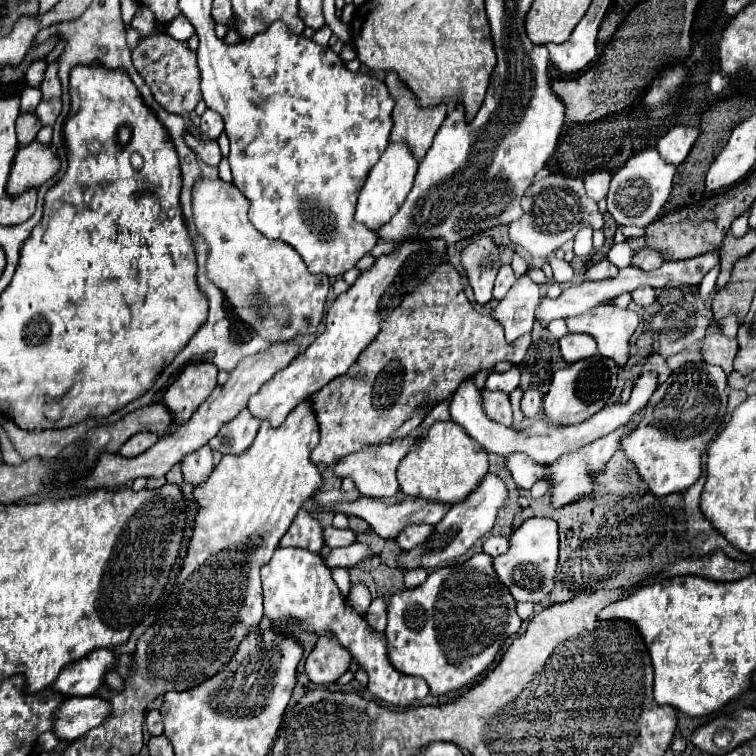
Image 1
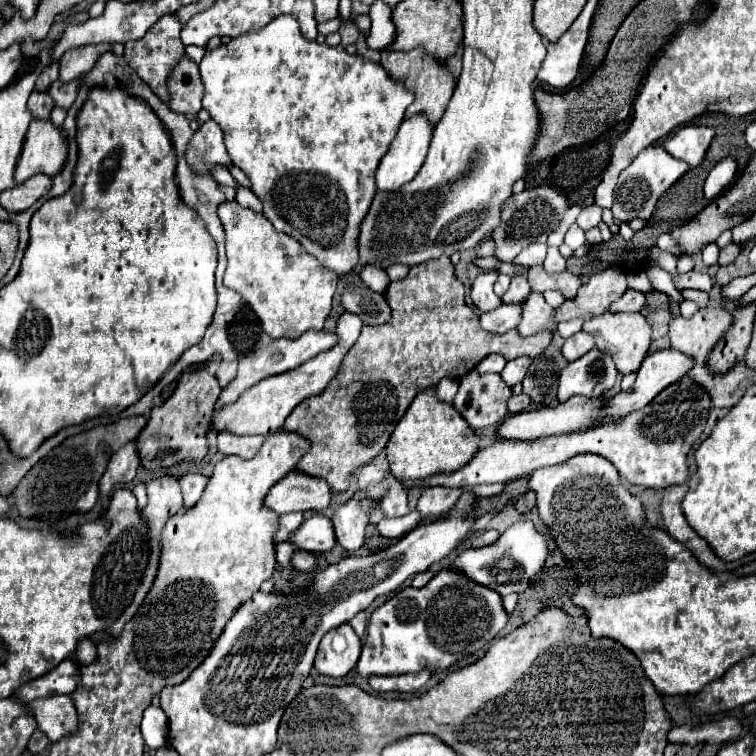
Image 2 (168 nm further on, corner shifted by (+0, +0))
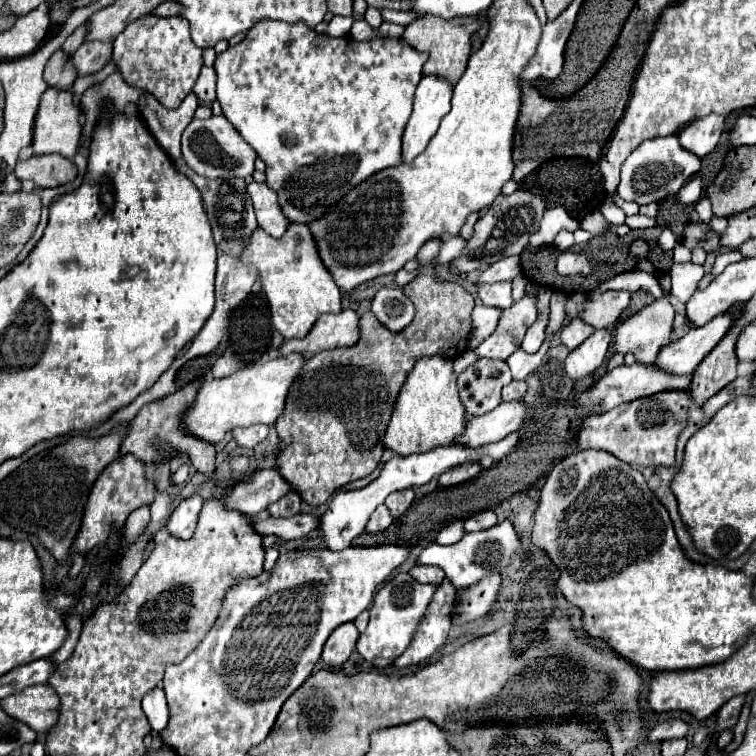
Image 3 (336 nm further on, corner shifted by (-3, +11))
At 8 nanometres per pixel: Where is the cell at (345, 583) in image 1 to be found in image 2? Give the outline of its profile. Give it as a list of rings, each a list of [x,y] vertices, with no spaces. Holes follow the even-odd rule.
[[[344,623],[324,635],[316,653],[314,667],[326,677],[344,677],[350,669],[356,667],[360,647],[362,641],[356,637],[352,627]]]

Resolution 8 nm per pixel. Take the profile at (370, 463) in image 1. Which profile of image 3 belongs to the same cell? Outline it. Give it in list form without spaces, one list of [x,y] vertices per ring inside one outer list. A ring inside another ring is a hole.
[[[409,488],[409,490],[399,490],[399,492],[393,492],[393,494],[389,494],[387,496],[387,500],[385,500],[385,506],[389,508],[389,512],[393,514],[393,518],[399,518],[409,506],[411,506],[411,502],[413,502],[413,490]]]

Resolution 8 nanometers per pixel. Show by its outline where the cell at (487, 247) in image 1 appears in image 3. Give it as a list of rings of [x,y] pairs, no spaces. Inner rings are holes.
[[[495,282],[495,284],[479,284],[479,298],[485,306],[509,308],[513,304],[511,298],[511,282]]]

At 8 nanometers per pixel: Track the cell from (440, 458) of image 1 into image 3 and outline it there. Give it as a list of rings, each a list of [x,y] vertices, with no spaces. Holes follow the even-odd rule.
[[[441,356],[425,358],[425,360],[419,360],[415,364],[415,368],[409,374],[409,380],[405,380],[405,388],[401,388],[397,408],[393,410],[389,428],[387,428],[385,438],[383,438],[383,444],[389,450],[393,450],[399,456],[411,456],[415,452],[429,452],[437,446],[453,444],[455,438],[459,438],[465,432],[465,422],[467,422],[465,408],[463,408],[463,402],[459,400],[459,394],[457,394],[457,376],[453,376],[451,364],[453,364],[451,360],[445,360]]]

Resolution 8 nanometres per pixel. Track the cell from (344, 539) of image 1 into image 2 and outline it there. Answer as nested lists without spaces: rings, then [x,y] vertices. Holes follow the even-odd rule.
[[[312,515],[298,527],[298,531],[294,531],[294,535],[290,535],[288,543],[310,553],[330,551],[336,543],[332,521],[324,515]]]

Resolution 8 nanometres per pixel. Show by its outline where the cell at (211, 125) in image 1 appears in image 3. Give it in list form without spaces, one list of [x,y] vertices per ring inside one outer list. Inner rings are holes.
[[[211,116],[207,120],[193,120],[183,132],[183,160],[191,170],[205,178],[247,178],[255,170],[257,154],[241,136],[231,128],[231,122],[221,116]]]

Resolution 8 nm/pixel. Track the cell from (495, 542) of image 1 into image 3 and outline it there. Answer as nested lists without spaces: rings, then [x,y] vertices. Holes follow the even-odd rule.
[[[483,510],[473,514],[471,518],[465,520],[465,532],[477,532],[477,530],[487,530],[497,524],[497,516],[493,510]]]

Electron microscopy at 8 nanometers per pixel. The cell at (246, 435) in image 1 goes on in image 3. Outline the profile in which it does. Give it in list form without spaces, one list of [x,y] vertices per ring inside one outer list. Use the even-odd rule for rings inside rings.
[[[255,424],[255,426],[249,426],[249,428],[235,428],[233,438],[243,448],[255,448],[261,440],[265,440],[267,432],[269,432],[269,426]]]

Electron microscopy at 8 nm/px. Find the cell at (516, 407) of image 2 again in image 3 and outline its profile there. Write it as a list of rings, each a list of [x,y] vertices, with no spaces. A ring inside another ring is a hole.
[[[513,380],[511,384],[507,384],[507,386],[503,388],[503,400],[505,400],[505,402],[521,400],[521,398],[525,396],[525,392],[527,392],[527,384],[525,384],[523,380],[521,380],[521,382]]]

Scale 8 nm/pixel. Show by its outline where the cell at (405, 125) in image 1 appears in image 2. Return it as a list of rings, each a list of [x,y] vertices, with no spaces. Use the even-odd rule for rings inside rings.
[[[416,47],[412,51],[382,51],[380,53],[382,59],[382,67],[396,79],[404,79],[406,87],[416,95],[412,105],[406,111],[406,117],[412,117],[416,113],[424,113],[428,115],[434,123],[438,123],[446,111],[446,105],[454,93],[456,81],[452,71],[448,69],[446,63],[440,63],[434,55],[430,55],[428,51],[422,51],[422,47]]]

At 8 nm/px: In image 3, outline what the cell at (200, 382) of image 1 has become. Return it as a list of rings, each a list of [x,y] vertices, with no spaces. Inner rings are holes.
[[[205,376],[187,384],[185,388],[157,400],[157,402],[149,402],[141,408],[141,412],[135,416],[135,420],[129,424],[129,432],[121,444],[121,454],[135,454],[141,462],[145,464],[157,464],[161,462],[161,452],[155,448],[155,442],[165,442],[165,444],[171,444],[171,448],[177,452],[177,454],[185,454],[189,456],[191,464],[203,472],[203,474],[211,474],[215,470],[215,446],[207,440],[201,440],[189,432],[183,430],[183,424],[181,424],[181,418],[185,416],[185,412],[191,408],[201,384],[203,384]]]

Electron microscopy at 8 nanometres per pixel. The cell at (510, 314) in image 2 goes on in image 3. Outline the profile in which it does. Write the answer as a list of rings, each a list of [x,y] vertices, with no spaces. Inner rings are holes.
[[[477,304],[473,310],[473,336],[469,336],[469,348],[473,350],[481,340],[491,336],[501,318],[501,308]]]

